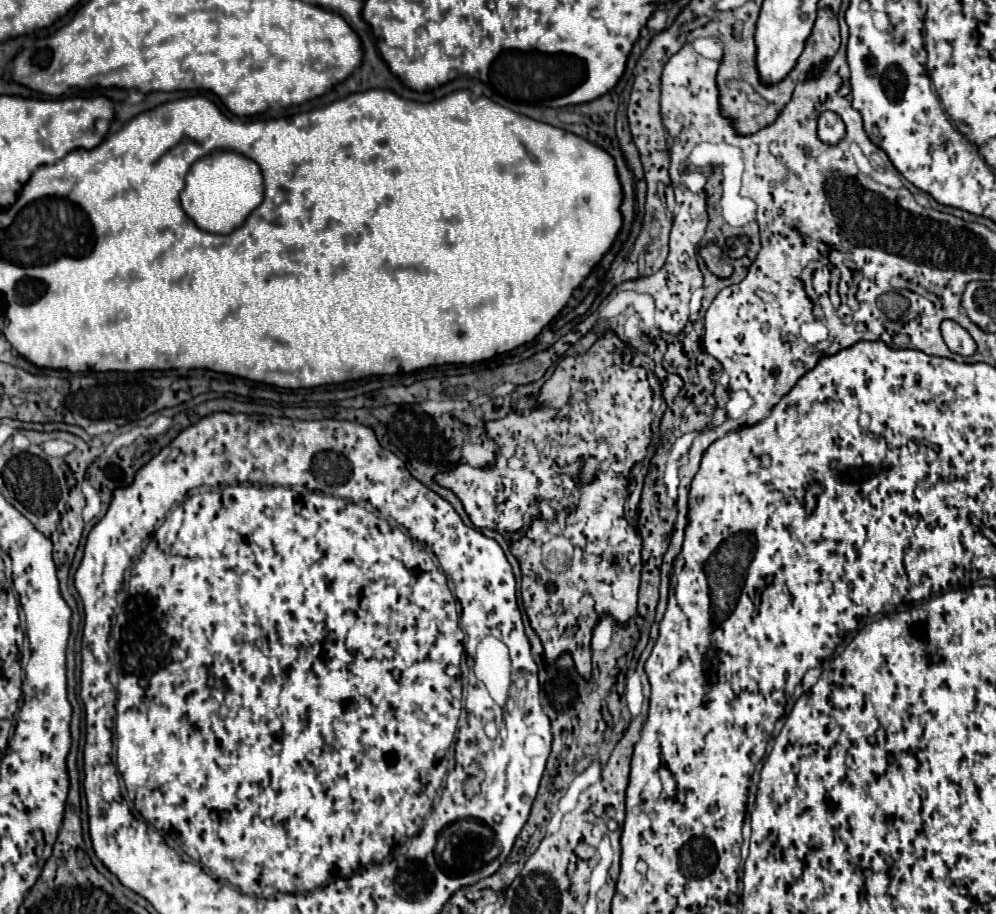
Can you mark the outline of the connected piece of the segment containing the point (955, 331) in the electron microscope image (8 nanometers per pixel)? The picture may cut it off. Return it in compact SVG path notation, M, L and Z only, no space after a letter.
M944 319L940 329L942 329L942 337L944 337L946 345L954 353L958 353L958 355L972 355L976 351L974 339L958 323L952 323L952 319Z

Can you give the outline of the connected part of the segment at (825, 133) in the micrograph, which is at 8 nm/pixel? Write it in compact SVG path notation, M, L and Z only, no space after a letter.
M826 111L820 115L818 119L818 135L824 143L838 143L842 137L844 137L846 129L844 129L844 123L842 119L832 113L832 111Z

